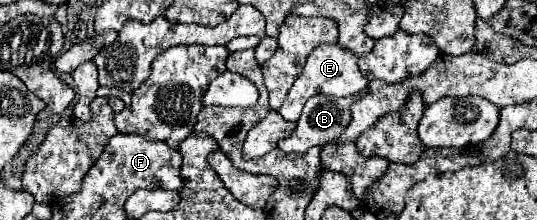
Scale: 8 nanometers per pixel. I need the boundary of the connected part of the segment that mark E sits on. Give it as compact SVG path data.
M339 45L315 47L307 57L307 63L305 63L301 75L295 79L293 87L289 89L285 103L281 105L279 113L287 121L297 121L299 115L301 115L301 109L307 103L309 97L319 95L319 93L335 95L335 97L347 97L347 95L353 95L353 93L359 93L361 89L365 89L367 83L369 83L367 77L363 77L361 71L357 69L357 57L351 57L351 53L347 53Z

